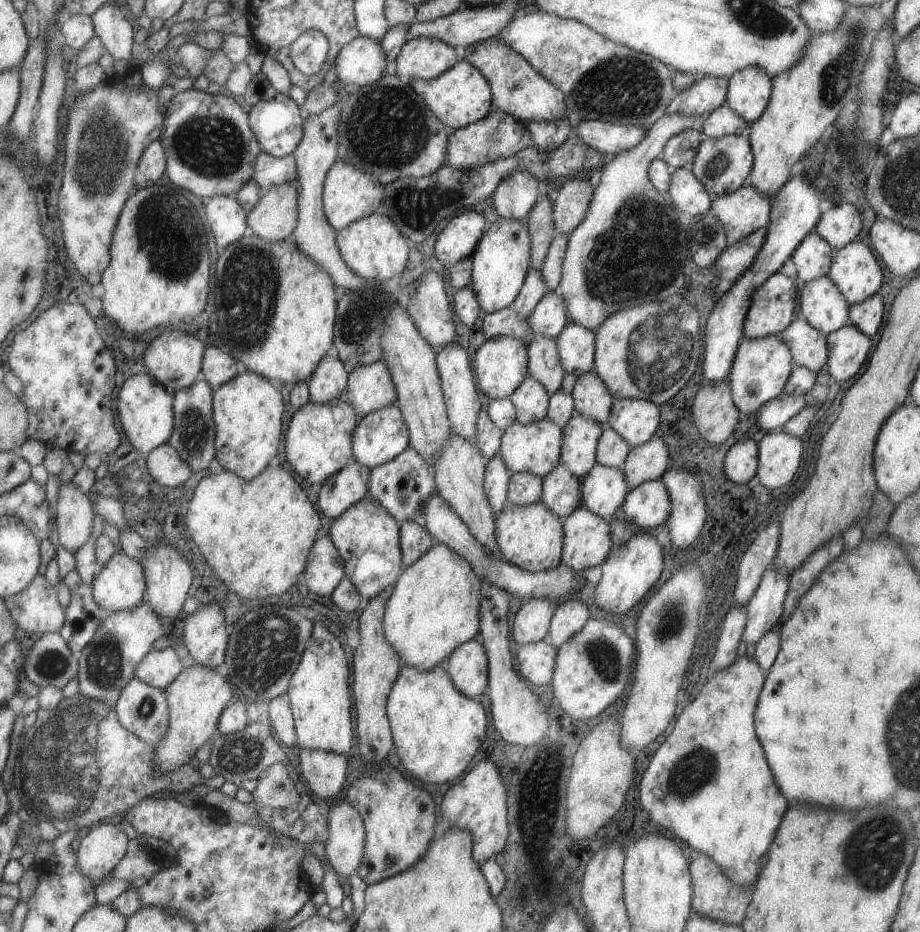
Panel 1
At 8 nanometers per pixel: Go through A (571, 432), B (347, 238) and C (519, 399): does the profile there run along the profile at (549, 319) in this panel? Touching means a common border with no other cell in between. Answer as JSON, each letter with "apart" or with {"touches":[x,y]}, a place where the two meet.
{"A":"apart","B":"apart","C":"apart"}

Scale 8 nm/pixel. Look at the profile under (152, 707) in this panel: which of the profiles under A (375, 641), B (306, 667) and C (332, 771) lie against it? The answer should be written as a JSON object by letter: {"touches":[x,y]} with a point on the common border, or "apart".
{"A":"apart","B":"apart","C":"apart"}

